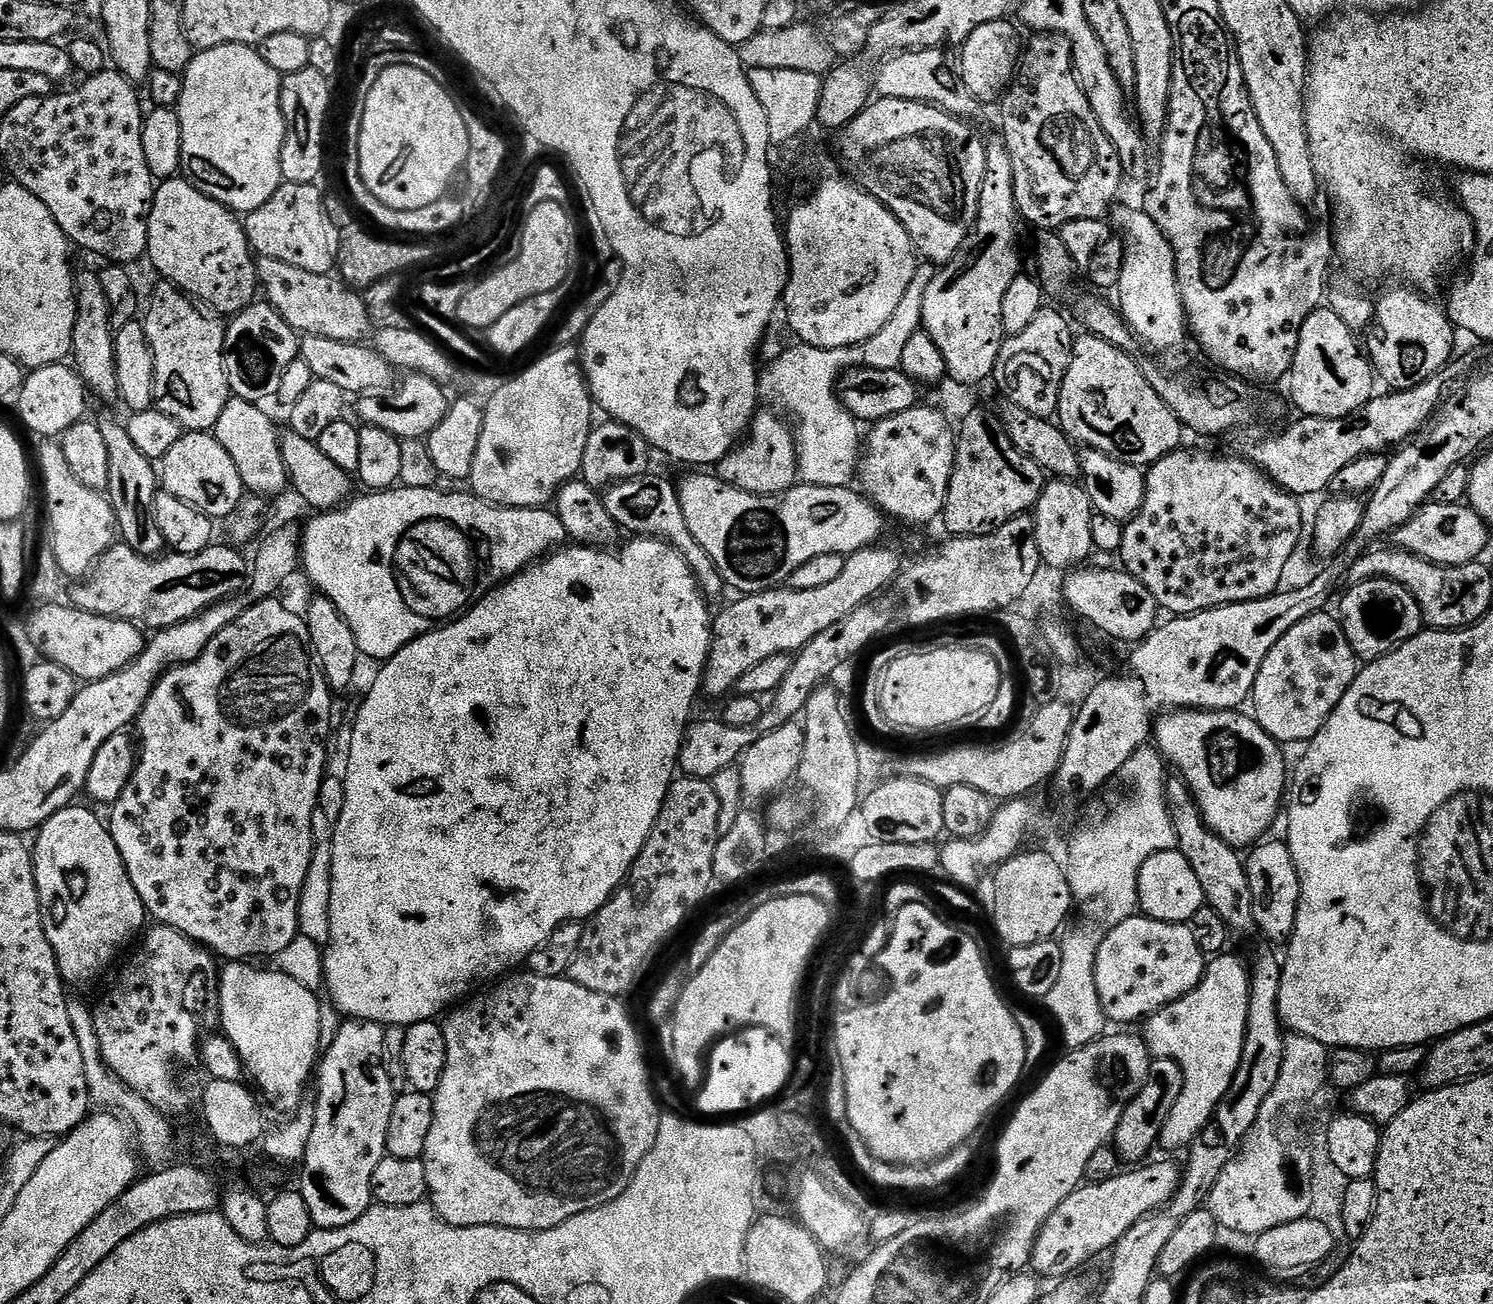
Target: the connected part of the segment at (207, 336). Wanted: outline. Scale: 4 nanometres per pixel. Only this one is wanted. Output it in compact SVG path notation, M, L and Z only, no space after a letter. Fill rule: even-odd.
M160 282L148 300L148 313L143 313L142 323L154 354L155 407L170 414L181 429L212 432L230 399L224 369L225 329L215 315L203 316L199 310L175 284Z

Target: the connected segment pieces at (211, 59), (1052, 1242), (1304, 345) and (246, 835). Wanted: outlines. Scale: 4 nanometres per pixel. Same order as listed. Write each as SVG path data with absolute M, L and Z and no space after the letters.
M223 44L222 46L214 46L213 48L197 51L193 55L190 66L182 74L182 94L180 95L178 111L182 122L182 158L180 159L180 167L183 175L194 187L202 190L202 194L214 198L219 204L225 204L226 207L231 208L237 214L253 212L258 210L258 206L270 202L270 198L280 189L282 183L280 159L282 158L282 146L284 145L284 115L280 105L281 79L277 72L270 70L270 66L266 66L266 62L262 62L259 51L251 44Z
M1156 1160L1153 1164L1149 1162L1141 1163L1131 1170L1124 1170L1119 1174L1113 1174L1107 1178L1097 1179L1096 1184L1081 1183L1079 1188L1075 1188L1061 1204L1056 1207L1054 1214L1044 1220L1044 1225L1040 1227L1040 1233L1036 1235L1036 1241L1032 1247L1032 1257L1030 1268L1037 1277L1056 1276L1055 1278L1068 1278L1083 1266L1087 1260L1095 1258L1099 1252L1107 1253L1117 1242L1124 1237L1126 1230L1134 1226L1142 1218L1158 1211L1159 1208L1169 1204L1174 1194L1178 1190L1182 1179L1182 1168L1172 1160Z
M1321 306L1306 318L1298 338L1298 350L1290 373L1292 400L1297 413L1318 418L1342 418L1374 395L1374 369L1367 355L1360 356L1357 335L1352 333L1331 307Z
M269 598L253 602L237 620L230 622L230 626L226 626L226 630L222 630L214 637L210 642L210 646L206 646L206 650L202 650L202 654L194 662L178 664L175 668L168 669L167 674L156 683L154 690L150 694L150 698L146 702L146 706L138 717L140 740L138 736L136 768L132 772L132 776L128 779L126 790L122 790L122 794L110 808L110 812L112 812L112 820L110 819L112 837L122 854L122 862L130 874L130 882L134 882L134 890L138 890L138 898L142 898L145 913L151 919L153 916L153 921L156 924L165 924L182 934L186 934L191 940L195 940L196 943L203 944L209 952L215 954L217 957L223 958L225 956L223 959L228 962L248 962L256 958L252 956L270 956L270 958L276 958L279 952L284 950L296 938L300 931L300 927L298 926L298 898L302 894L302 882L306 880L306 870L310 868L310 858L312 857L312 819L318 811L320 784L324 781L326 775L325 764L327 762L328 743L330 740L330 733L328 734L328 731L332 728L332 699L334 699L334 696L328 687L328 679L324 677L324 670L316 663L316 657L312 651L307 619L301 613L299 616L298 613L291 612L280 601L280 598Z

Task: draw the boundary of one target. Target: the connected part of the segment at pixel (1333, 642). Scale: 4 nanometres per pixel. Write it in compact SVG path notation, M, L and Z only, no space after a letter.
M1327 611L1316 612L1286 630L1274 650L1266 654L1262 670L1258 670L1250 697L1250 712L1262 730L1281 745L1303 745L1312 741L1356 677L1358 658L1352 652L1339 619L1328 615Z

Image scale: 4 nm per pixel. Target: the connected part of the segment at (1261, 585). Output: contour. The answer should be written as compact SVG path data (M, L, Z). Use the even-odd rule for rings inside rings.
M1177 450L1166 454L1159 462L1147 469L1144 478L1145 494L1142 506L1136 516L1124 524L1122 546L1118 553L1118 559L1124 563L1121 565L1131 576L1138 578L1138 582L1142 582L1142 586L1146 586L1146 590L1150 590L1150 594L1154 594L1157 605L1163 611L1165 608L1168 614L1173 617L1193 616L1195 612L1204 612L1208 608L1217 608L1223 604L1237 604L1238 602L1272 596L1283 585L1280 583L1284 580L1284 571L1287 570L1288 563L1291 562L1292 555L1295 554L1296 547L1300 544L1300 535L1303 532L1305 535L1306 532L1306 516L1304 520L1304 512L1300 509L1301 501L1286 489L1279 488L1265 472L1260 471L1255 464L1247 459L1241 458L1239 460L1236 456L1211 456L1208 452L1184 451Z

